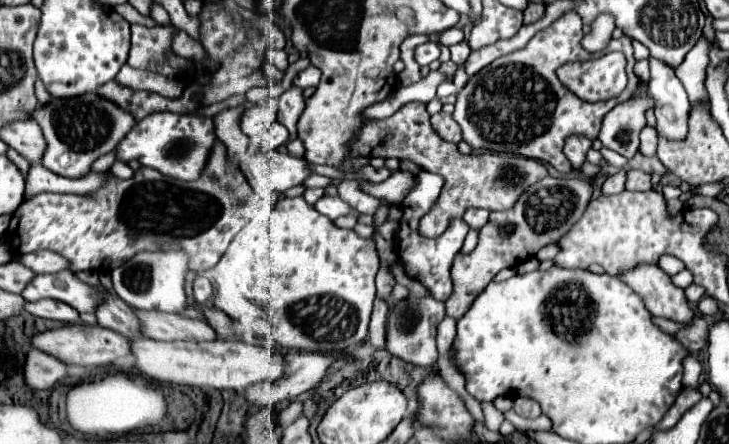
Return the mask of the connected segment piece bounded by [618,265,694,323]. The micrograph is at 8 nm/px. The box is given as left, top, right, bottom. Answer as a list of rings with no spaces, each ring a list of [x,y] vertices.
[[[634,265],[630,269],[622,269],[618,279],[622,279],[644,297],[652,315],[680,323],[686,323],[694,317],[692,309],[688,307],[684,289],[676,287],[672,277],[662,271],[660,265]]]

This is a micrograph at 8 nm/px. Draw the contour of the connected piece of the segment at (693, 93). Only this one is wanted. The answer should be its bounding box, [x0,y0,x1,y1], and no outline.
[676,39,708,103]

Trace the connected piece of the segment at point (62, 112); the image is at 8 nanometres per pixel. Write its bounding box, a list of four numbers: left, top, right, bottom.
[30,93,134,177]

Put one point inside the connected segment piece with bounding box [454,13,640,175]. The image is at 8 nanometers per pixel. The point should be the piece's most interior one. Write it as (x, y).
(517, 104)

